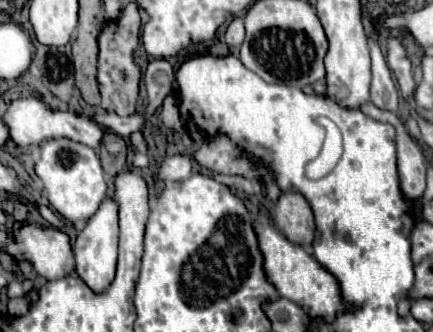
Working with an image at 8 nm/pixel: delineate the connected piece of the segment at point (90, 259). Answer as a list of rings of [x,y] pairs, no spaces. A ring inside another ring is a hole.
[[[104,198],[98,212],[88,220],[86,228],[76,236],[74,242],[76,254],[76,272],[78,276],[96,292],[102,292],[110,286],[116,274],[118,258],[118,204],[114,198]]]

